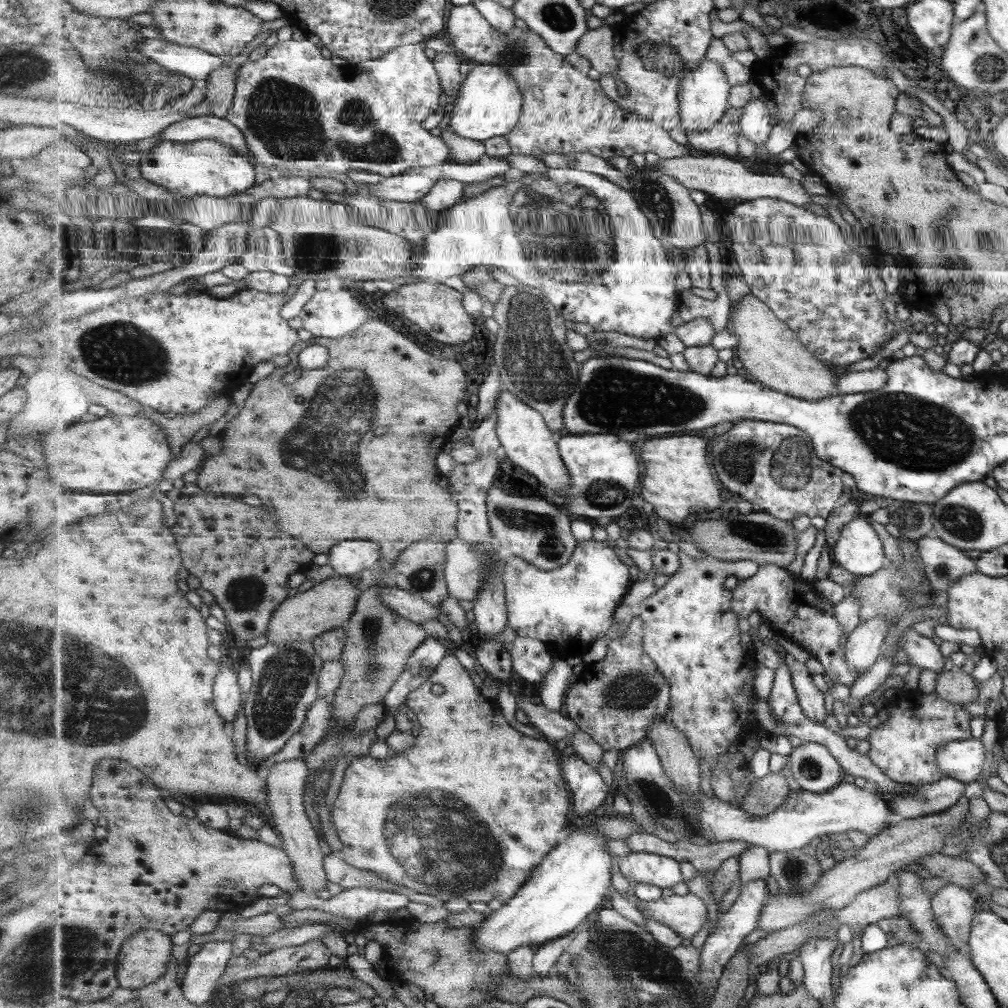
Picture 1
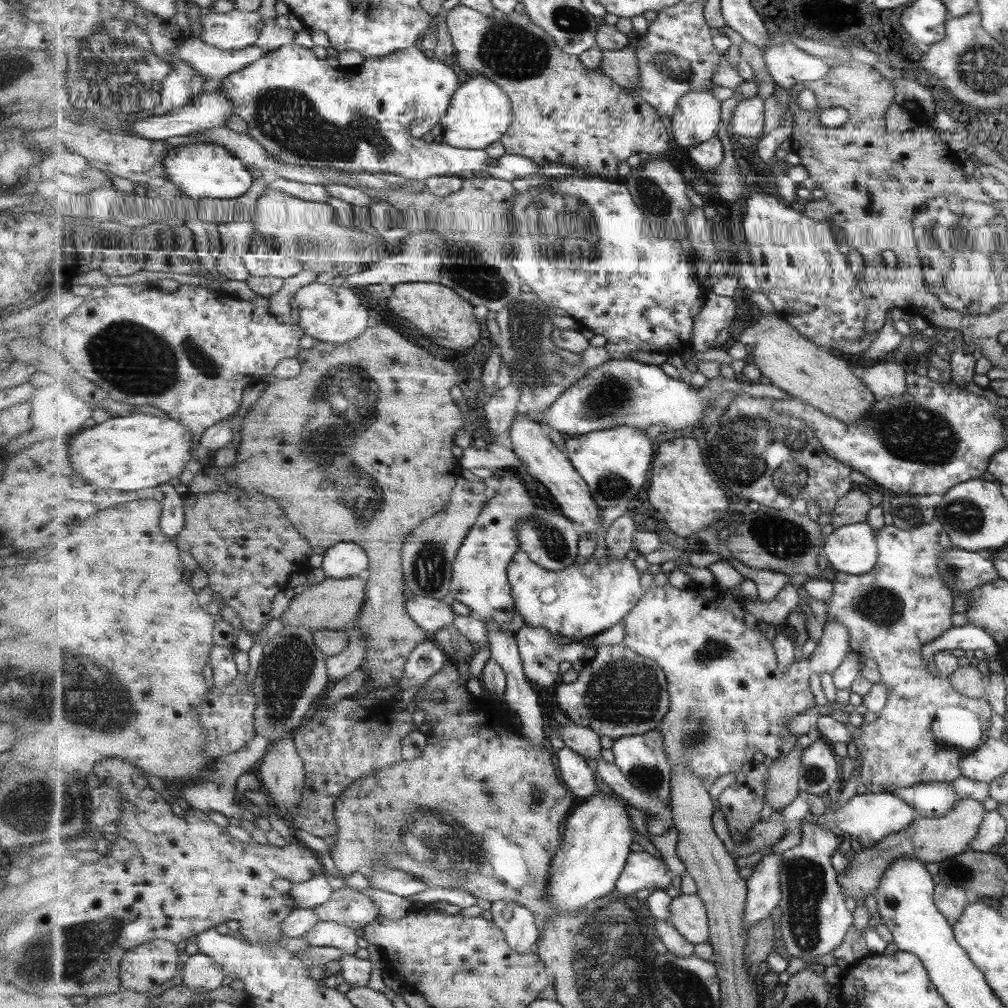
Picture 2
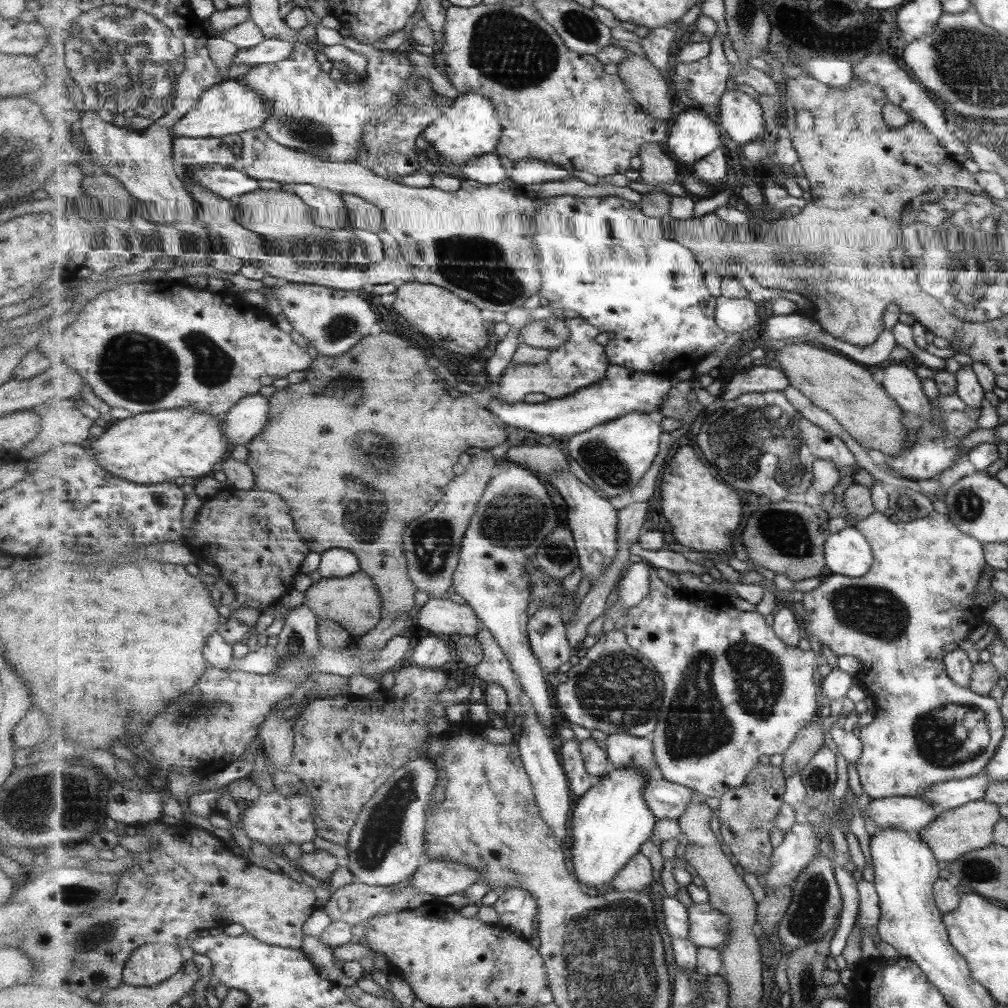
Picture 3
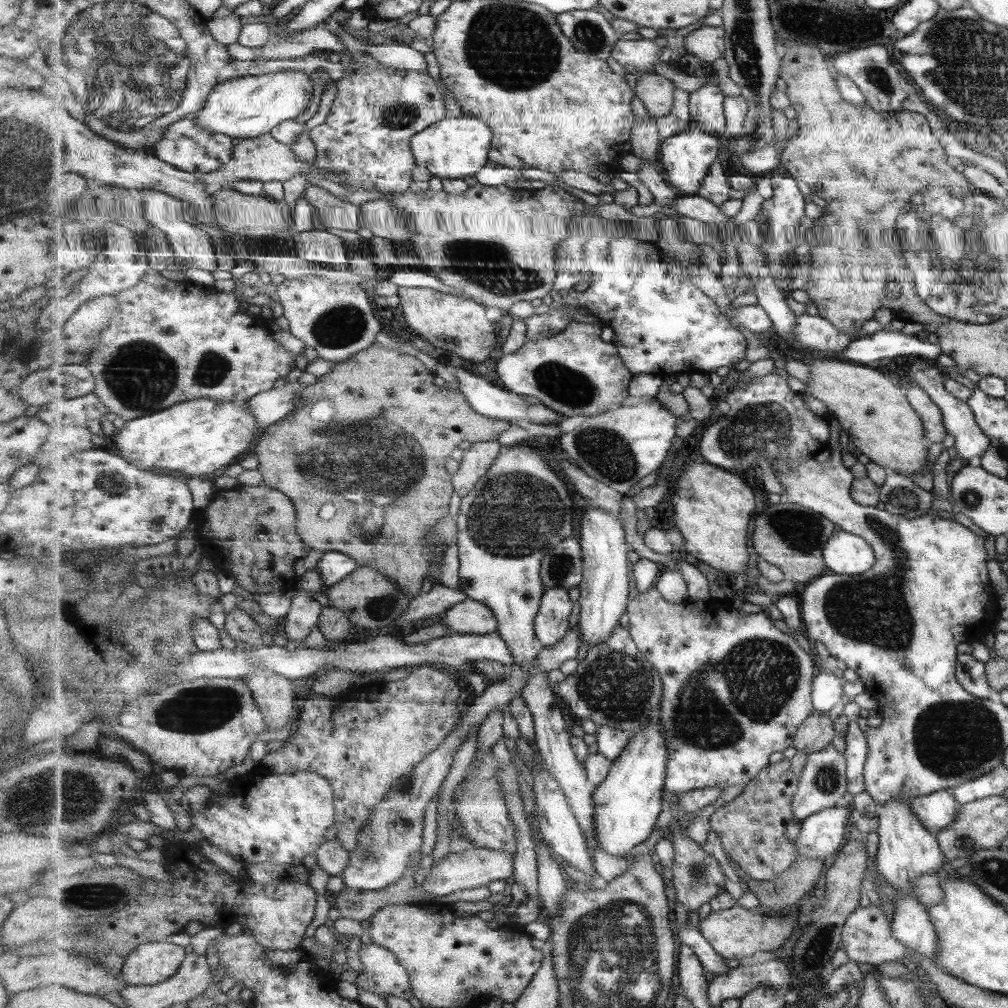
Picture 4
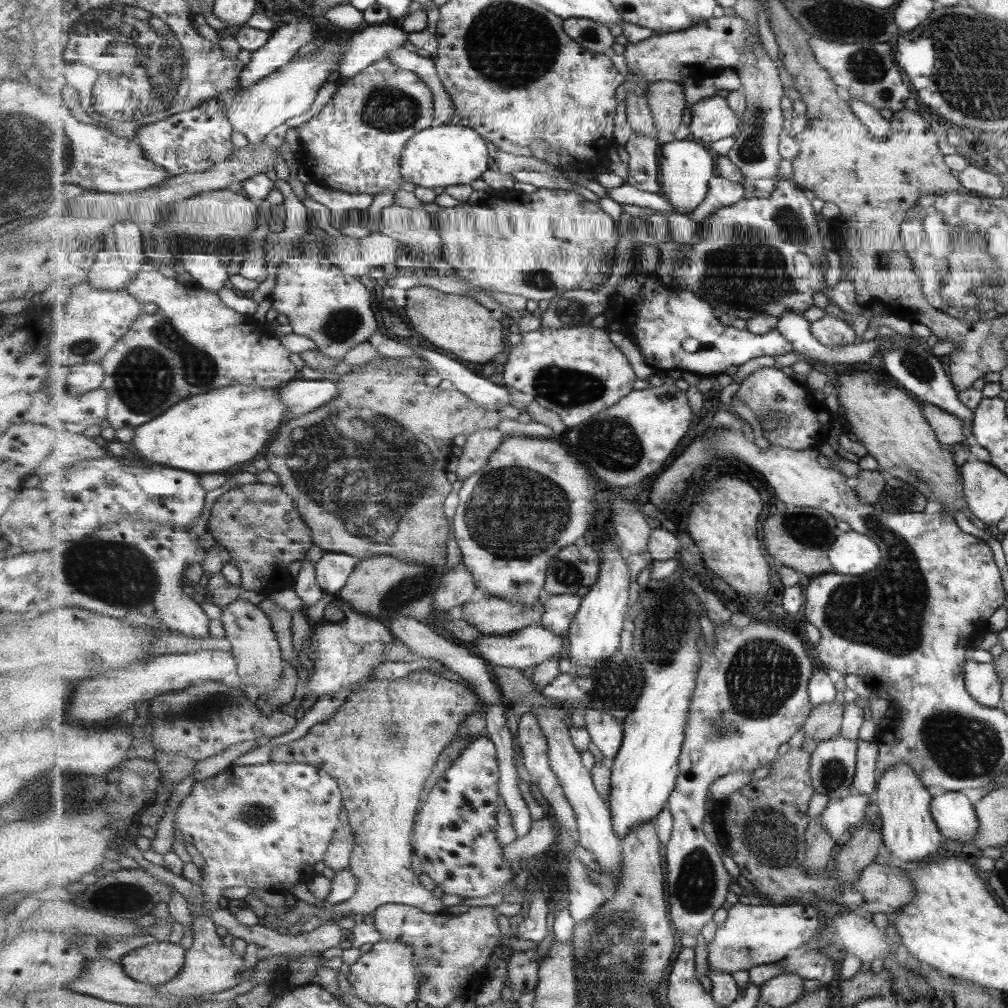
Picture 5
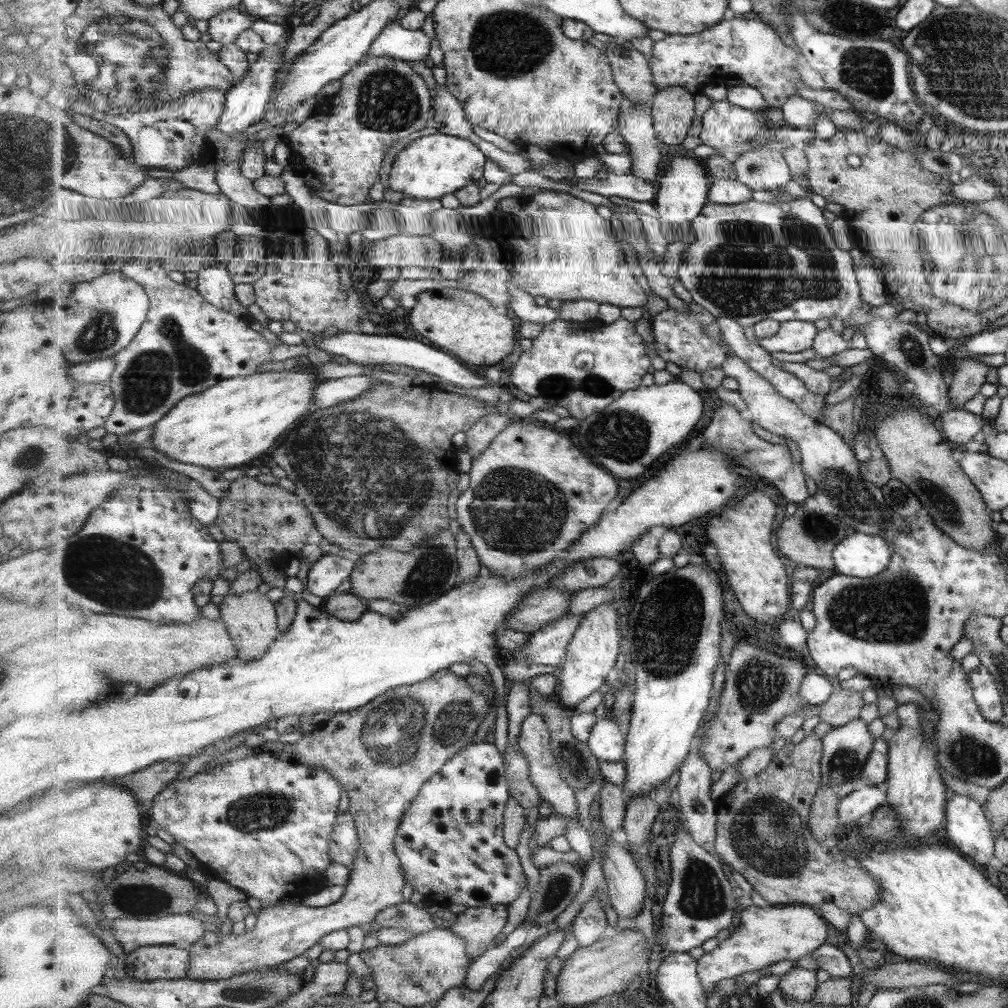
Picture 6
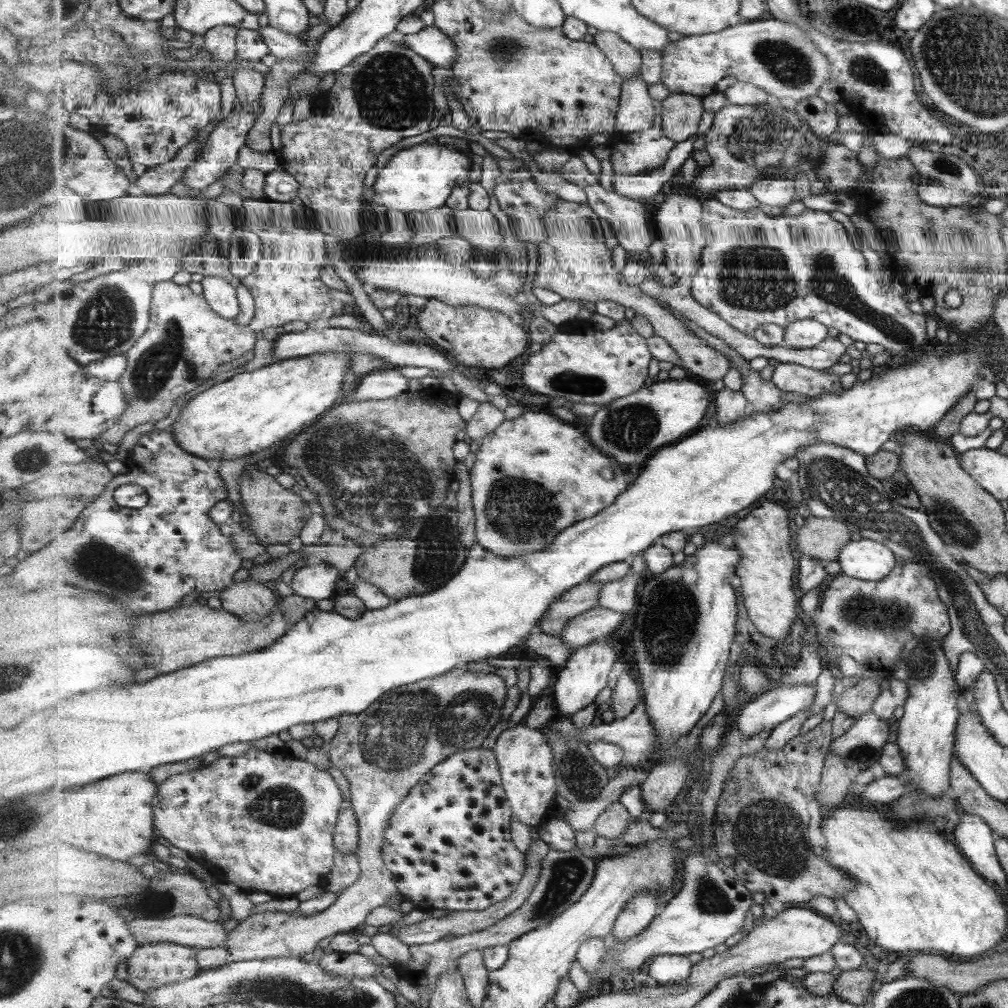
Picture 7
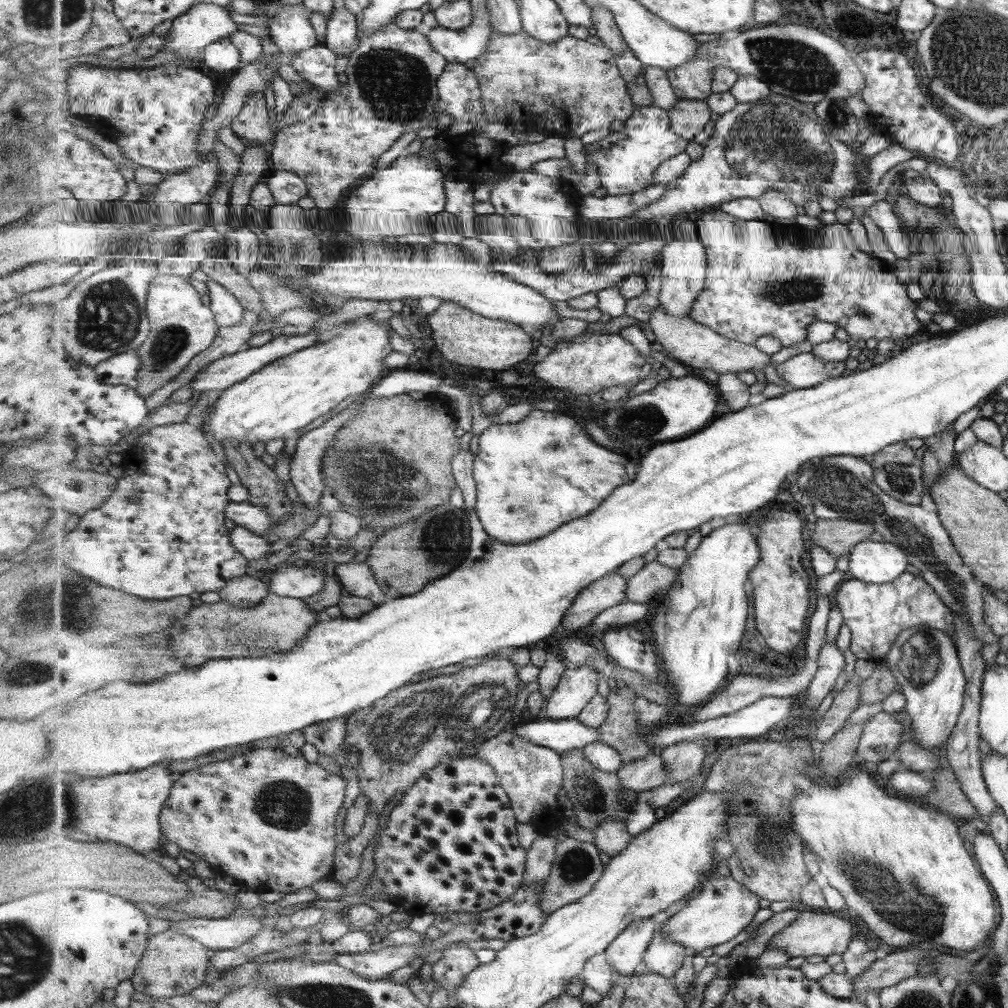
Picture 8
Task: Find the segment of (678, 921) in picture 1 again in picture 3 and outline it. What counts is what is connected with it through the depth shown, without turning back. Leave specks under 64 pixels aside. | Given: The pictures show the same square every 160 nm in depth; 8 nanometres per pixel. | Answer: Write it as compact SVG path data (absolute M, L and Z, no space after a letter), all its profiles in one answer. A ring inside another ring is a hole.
M710 901L688 906L689 936L698 947L720 948L730 931L730 920Z

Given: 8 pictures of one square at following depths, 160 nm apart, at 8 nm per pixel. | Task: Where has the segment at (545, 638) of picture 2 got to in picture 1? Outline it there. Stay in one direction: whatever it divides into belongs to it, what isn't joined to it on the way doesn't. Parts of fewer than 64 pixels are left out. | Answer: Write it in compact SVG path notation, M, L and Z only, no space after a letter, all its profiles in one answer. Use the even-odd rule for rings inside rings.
M517 636L511 644L514 670L529 683L541 683L551 670L553 654L547 643L528 636Z

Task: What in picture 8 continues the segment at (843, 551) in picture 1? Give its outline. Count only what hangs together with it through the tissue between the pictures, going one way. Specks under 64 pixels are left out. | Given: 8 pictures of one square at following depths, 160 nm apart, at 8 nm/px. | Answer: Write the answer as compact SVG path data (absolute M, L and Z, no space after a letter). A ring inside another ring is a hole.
M865 540L848 555L848 571L853 579L869 584L891 582L904 572L907 556L888 542Z

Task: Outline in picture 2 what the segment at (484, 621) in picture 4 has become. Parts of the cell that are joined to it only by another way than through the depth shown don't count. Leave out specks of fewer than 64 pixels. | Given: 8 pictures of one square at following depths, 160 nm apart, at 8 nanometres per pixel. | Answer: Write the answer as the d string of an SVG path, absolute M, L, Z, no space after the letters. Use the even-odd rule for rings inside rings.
M407 595L406 609L411 618L431 636L439 628L447 624L454 624L455 613L451 607L436 598L421 595L413 595L408 598Z

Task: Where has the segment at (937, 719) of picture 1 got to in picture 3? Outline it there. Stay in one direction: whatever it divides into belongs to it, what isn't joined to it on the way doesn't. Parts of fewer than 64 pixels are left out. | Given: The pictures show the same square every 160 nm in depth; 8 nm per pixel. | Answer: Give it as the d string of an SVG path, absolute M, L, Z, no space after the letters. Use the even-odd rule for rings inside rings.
M832 491L825 495L824 501L822 502L822 508L831 514L831 516L843 517L847 520L848 525L857 527L857 530L864 535L872 549L872 566L867 573L856 579L845 578L844 575L828 572L821 585L804 593L802 603L810 618L807 632L809 632L809 635L814 636L815 640L813 644L824 644L837 656L851 655L856 658L859 664L859 670L857 671L855 678L860 681L860 685L864 689L864 692L875 702L873 721L870 724L867 724L867 726L862 726L861 731L859 732L862 748L861 754L859 754L859 758L857 758L856 770L862 792L873 800L894 796L919 797L930 784L945 782L946 780L967 778L981 772L985 768L985 765L992 760L992 756L996 753L997 746L1000 745L1002 740L1003 724L1001 724L1001 716L999 716L999 708L997 708L996 700L990 698L988 695L974 694L972 691L953 683L945 672L943 655L941 655L941 649L945 645L949 642L962 640L968 630L983 623L981 618L977 618L977 614L973 614L973 602L971 602L971 598L975 596L975 588L973 588L973 586L975 586L975 582L979 579L982 568L984 567L983 564L985 564L985 562L983 562L983 546L977 539L961 532L946 515L937 513L936 511L931 511L927 516L914 520L913 522L893 523L889 521L883 513L877 511L866 516L863 520L852 520L852 518L848 518L848 510L846 510L845 505L842 498L837 499L837 502L835 502L835 494L833 494ZM945 702L947 702L947 704L961 704L967 712L973 712L975 718L981 718L981 712L983 712L981 722L985 724L985 728L981 728L981 734L985 734L985 738L987 738L985 750L979 750L979 752L967 752L967 748L971 748L971 746L969 746L971 742L969 742L967 736L965 736L965 740L959 740L959 744L955 742L955 748L951 748L951 750L959 750L959 752L933 752L933 750L937 748L937 742L939 742L939 740L945 740L945 738L941 738L941 736L943 736L943 734L951 734L951 730L955 730L955 728L951 728L951 726L947 726L947 724L943 724L943 722L937 722L937 720L917 720L917 718L925 718L925 716L931 718L931 716L933 716L931 710L945 706Z

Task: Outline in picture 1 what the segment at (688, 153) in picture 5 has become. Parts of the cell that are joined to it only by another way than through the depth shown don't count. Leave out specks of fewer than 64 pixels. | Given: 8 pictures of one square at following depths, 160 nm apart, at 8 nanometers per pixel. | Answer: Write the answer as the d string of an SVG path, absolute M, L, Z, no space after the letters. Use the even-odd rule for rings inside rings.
M705 57L702 61L696 69L686 74L680 86L681 126L686 132L701 132L715 127L731 107L730 92L733 86L729 82L725 69L712 58Z

